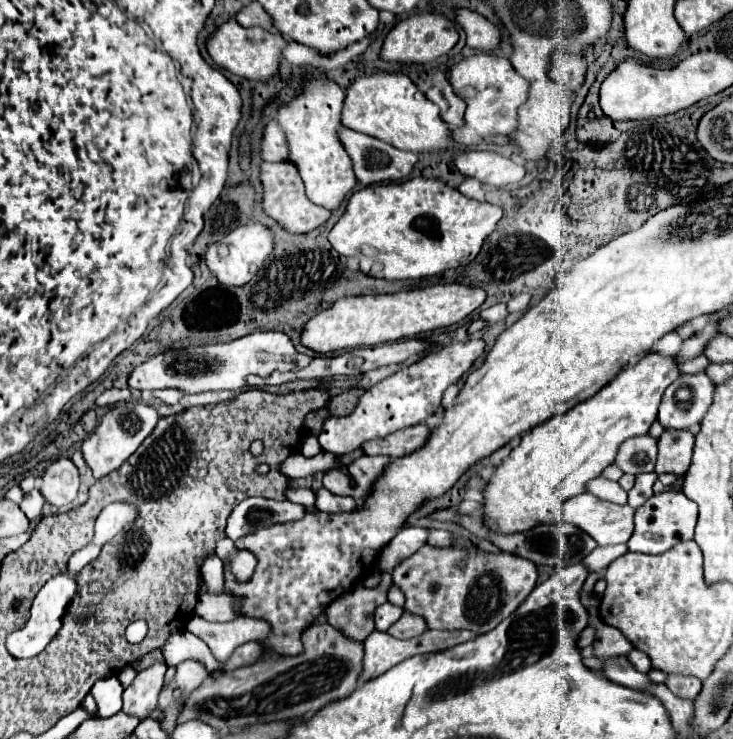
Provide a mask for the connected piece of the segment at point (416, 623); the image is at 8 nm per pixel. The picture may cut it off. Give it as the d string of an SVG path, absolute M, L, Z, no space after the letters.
M404 611L404 615L388 629L388 633L396 639L410 639L422 635L426 629L428 625L422 615L410 615L410 611Z

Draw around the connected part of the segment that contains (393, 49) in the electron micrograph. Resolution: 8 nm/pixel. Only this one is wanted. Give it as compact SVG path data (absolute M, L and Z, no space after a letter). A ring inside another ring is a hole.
M424 13L424 15L414 15L404 21L400 21L384 39L380 57L384 61L396 61L396 63L430 63L438 59L440 55L446 55L458 41L458 31L456 25L442 15L434 13Z

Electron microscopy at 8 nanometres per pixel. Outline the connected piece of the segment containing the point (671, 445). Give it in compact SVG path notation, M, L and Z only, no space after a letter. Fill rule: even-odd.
M664 431L658 439L656 473L684 475L688 471L694 449L694 435L690 431Z

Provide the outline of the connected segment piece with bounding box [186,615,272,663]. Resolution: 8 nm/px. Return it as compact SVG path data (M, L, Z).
M246 615L228 623L210 623L200 617L192 617L186 629L200 637L220 663L224 663L232 655L232 651L242 643L252 639L264 641L272 633L272 625L268 621Z

